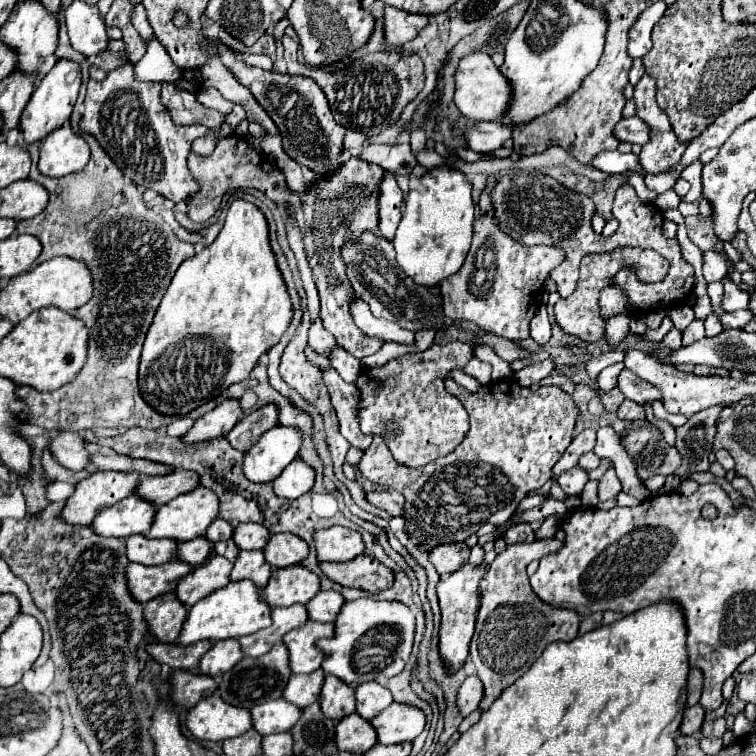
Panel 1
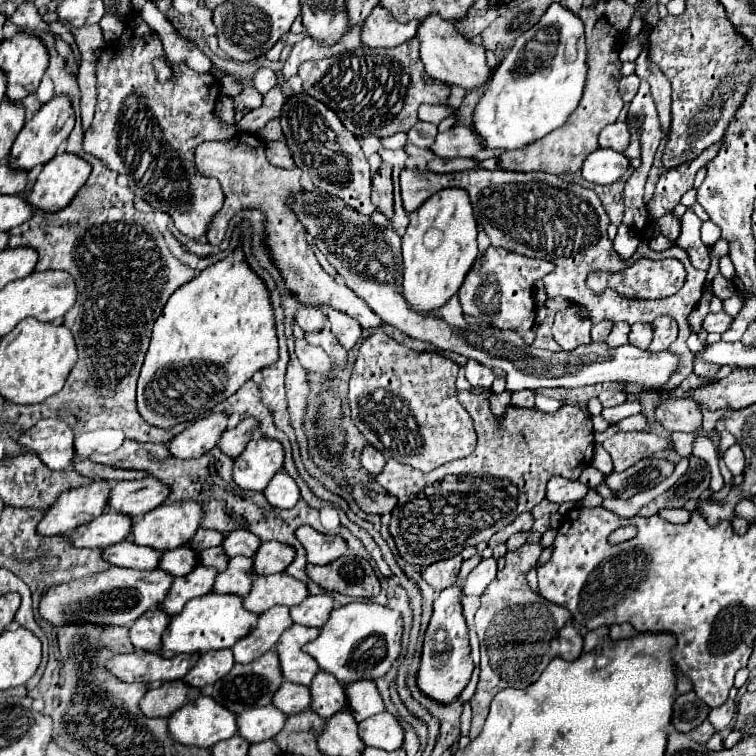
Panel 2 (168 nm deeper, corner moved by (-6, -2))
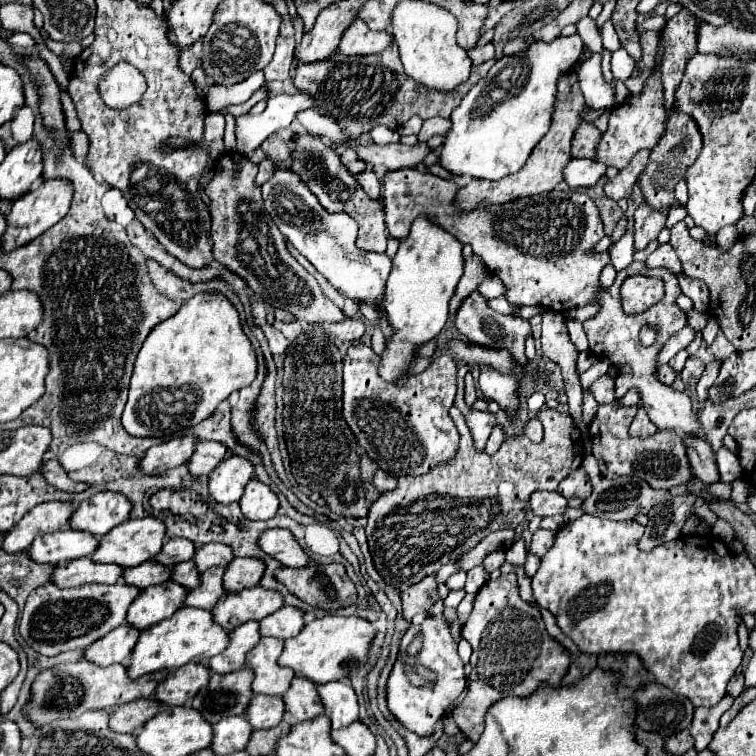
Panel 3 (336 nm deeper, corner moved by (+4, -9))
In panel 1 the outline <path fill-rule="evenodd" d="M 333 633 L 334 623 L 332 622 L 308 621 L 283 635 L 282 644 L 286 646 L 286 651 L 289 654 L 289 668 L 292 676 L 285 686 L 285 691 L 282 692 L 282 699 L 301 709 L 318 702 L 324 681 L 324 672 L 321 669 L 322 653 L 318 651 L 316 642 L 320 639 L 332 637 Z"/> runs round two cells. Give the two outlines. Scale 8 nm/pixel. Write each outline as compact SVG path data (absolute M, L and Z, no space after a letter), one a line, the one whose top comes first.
M308 621L293 628L282 637L282 644L289 654L289 668L292 674L311 674L321 669L322 653L318 651L317 640L330 638L334 623Z
M322 669L311 674L292 674L285 686L285 691L282 692L282 699L294 704L297 708L307 708L314 702L318 702L323 681Z

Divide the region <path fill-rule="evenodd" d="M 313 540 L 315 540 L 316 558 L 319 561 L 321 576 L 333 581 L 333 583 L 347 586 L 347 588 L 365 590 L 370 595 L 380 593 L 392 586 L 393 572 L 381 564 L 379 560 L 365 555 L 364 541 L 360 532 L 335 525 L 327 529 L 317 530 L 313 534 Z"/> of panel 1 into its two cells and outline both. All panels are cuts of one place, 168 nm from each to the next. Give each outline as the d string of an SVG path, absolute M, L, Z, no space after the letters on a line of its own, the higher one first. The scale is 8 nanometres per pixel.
M335 525L317 530L313 534L317 561L345 562L365 553L363 537L360 532Z
M365 554L345 562L323 561L319 563L319 569L321 576L333 583L365 590L370 595L390 588L394 581L394 574L388 567Z

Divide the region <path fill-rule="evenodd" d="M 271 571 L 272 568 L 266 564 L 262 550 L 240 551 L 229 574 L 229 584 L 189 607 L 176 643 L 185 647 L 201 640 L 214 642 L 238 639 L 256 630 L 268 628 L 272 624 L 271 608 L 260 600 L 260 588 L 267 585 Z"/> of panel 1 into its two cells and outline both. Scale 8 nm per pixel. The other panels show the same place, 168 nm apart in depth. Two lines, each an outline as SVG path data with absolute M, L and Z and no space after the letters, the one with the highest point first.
M242 550L234 560L229 581L249 580L257 589L264 588L271 577L272 568L266 564L262 550Z
M249 580L229 581L223 588L218 588L210 596L201 598L189 607L176 643L185 647L201 640L214 642L248 636L272 624L270 612L270 606L260 600L260 589L255 584Z

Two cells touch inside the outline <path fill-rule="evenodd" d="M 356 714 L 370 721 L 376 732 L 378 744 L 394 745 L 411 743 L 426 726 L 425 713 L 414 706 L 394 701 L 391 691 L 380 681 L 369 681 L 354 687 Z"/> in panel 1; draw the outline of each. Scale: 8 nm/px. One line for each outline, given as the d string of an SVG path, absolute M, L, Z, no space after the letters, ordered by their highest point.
M369 681L354 687L356 714L370 721L394 701L391 691L380 681Z
M393 701L380 715L370 720L378 744L411 743L426 726L425 713L414 706Z

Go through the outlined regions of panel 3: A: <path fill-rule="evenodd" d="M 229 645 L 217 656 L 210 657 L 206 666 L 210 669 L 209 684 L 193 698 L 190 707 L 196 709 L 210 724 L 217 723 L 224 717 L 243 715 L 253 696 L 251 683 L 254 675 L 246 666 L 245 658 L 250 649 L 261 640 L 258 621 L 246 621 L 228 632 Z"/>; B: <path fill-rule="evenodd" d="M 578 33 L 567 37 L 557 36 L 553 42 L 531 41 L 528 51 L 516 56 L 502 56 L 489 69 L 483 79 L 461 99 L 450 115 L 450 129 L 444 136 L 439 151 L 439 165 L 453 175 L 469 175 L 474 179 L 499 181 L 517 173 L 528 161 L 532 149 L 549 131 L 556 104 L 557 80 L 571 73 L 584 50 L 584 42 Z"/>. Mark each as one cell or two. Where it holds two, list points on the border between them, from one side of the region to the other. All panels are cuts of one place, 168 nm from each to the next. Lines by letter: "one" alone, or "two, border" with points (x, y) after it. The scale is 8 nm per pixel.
A: two, border (245, 666), (224, 674), (210, 672)
B: one

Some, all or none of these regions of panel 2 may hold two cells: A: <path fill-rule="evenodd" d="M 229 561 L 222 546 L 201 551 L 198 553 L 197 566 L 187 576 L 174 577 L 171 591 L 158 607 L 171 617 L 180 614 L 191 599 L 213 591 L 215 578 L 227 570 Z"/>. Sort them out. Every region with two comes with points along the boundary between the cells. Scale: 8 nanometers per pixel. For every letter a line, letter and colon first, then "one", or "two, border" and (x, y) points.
A: two, border (198, 563), (209, 565), (219, 573)

